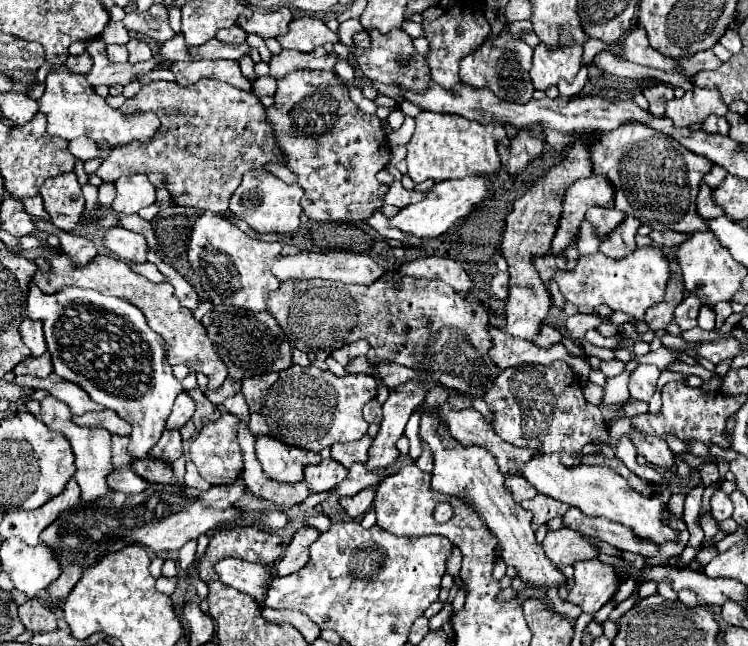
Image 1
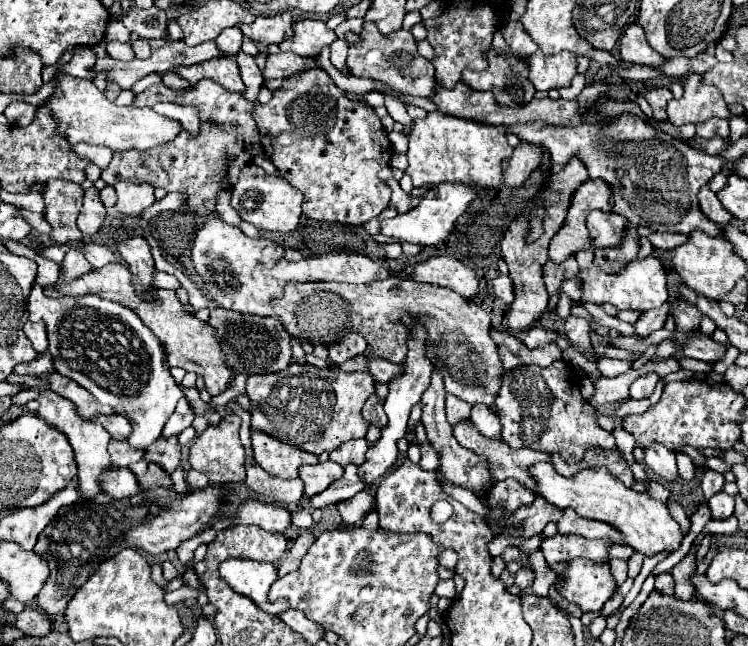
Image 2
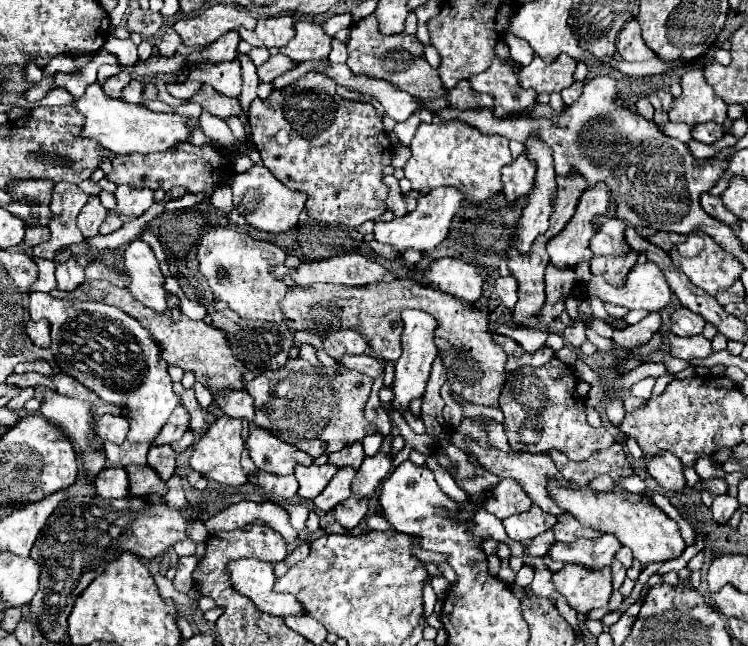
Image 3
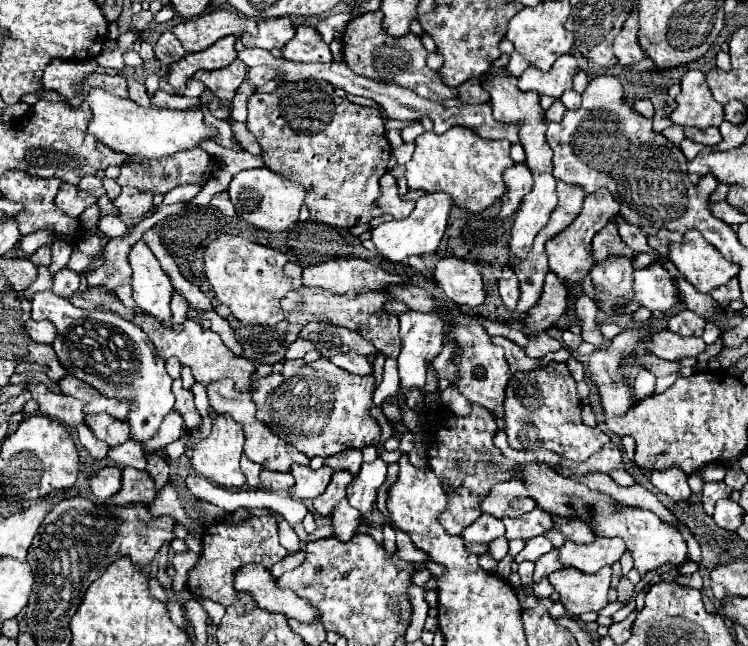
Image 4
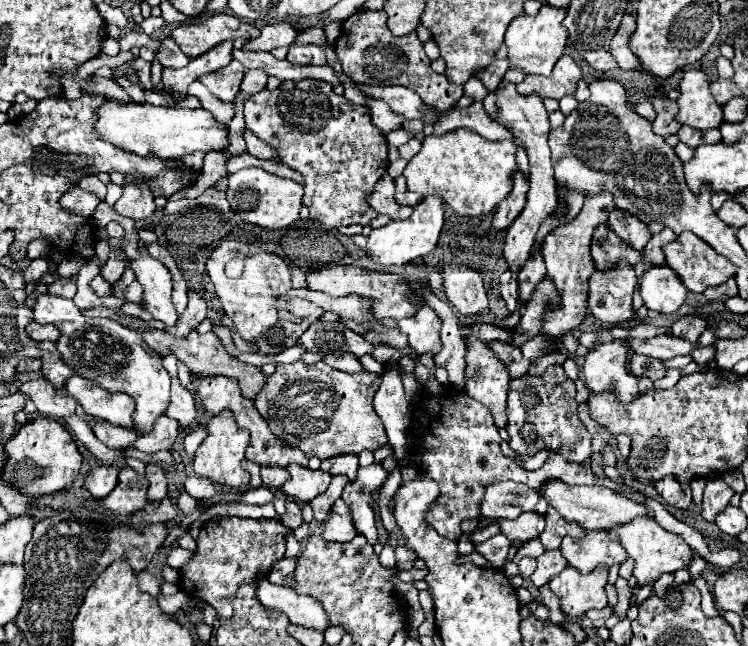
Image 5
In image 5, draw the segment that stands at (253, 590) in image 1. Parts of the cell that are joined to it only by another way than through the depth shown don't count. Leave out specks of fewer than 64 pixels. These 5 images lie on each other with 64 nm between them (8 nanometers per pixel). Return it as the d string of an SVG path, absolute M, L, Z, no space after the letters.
M258 574L256 578L256 598L264 608L284 612L292 624L304 626L304 628L328 628L328 618L316 600L310 596L296 594L292 588L282 588L276 584L270 584L266 574Z

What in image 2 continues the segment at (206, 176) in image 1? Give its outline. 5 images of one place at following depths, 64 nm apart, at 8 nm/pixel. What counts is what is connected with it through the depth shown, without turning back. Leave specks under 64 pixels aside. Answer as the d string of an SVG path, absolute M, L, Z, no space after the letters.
M200 80L196 86L186 92L174 92L166 84L158 82L144 92L136 94L132 106L152 108L158 102L172 102L198 108L200 114L200 132L192 136L188 130L182 132L170 144L158 144L146 152L130 150L118 152L112 156L112 162L102 170L102 180L106 184L116 184L118 180L144 180L154 188L164 188L166 192L182 192L188 196L186 206L216 210L216 198L222 190L232 190L238 182L238 176L244 166L252 164L256 156L266 156L260 146L258 128L254 124L254 104L244 98L244 94L228 92L212 80Z

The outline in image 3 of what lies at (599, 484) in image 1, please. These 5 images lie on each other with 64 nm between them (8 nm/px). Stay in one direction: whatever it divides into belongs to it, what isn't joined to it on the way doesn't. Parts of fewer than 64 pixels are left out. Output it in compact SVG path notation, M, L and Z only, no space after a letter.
M550 480L548 484L550 498L566 512L574 514L584 526L600 528L608 534L614 534L624 546L628 546L634 552L634 558L640 560L642 566L648 566L652 562L662 562L670 558L678 558L682 550L686 548L686 542L680 536L680 528L674 520L670 520L662 508L652 504L642 494L632 494L624 490L622 486L616 486L610 492L594 492L592 486L588 488L566 488L558 480Z

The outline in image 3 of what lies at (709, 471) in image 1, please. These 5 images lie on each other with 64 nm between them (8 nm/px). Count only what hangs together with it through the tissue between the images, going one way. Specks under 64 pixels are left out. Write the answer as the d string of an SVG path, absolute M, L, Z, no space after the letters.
M710 478L710 480L704 480L700 486L702 486L702 502L706 506L712 504L714 496L726 494L726 490L728 490L728 484L724 482L724 478Z

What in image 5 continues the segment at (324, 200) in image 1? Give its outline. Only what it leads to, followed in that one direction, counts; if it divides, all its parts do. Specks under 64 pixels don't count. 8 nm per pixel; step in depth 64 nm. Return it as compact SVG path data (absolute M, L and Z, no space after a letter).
M316 80L282 82L276 90L262 90L246 98L244 104L246 128L260 140L278 152L278 164L286 164L300 172L304 178L304 206L310 210L310 218L328 228L342 228L350 224L370 224L378 216L370 208L366 196L374 192L374 184L384 176L388 168L388 142L378 126L374 126L370 110L366 106L354 106L344 96L338 96L330 84Z

